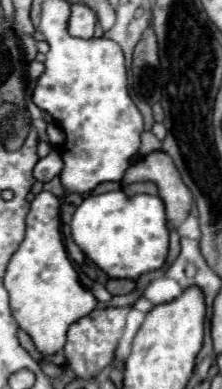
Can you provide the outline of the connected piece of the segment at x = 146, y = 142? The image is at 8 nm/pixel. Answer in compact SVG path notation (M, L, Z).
M145 131L141 135L141 149L139 149L139 155L149 155L151 151L159 151L161 149L161 141L151 133L151 131Z

